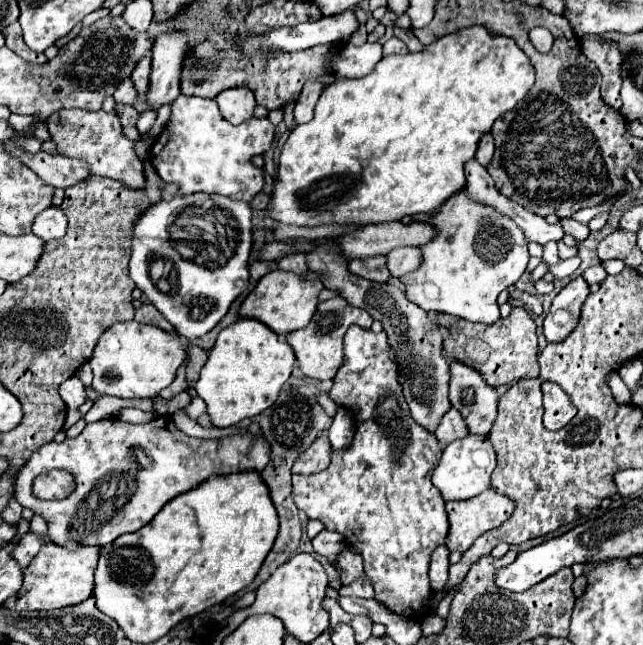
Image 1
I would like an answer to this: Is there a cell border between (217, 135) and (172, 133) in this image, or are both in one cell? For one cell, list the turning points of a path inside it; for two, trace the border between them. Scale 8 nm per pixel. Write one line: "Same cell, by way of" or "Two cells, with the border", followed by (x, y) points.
Same cell, by way of (194, 134)

